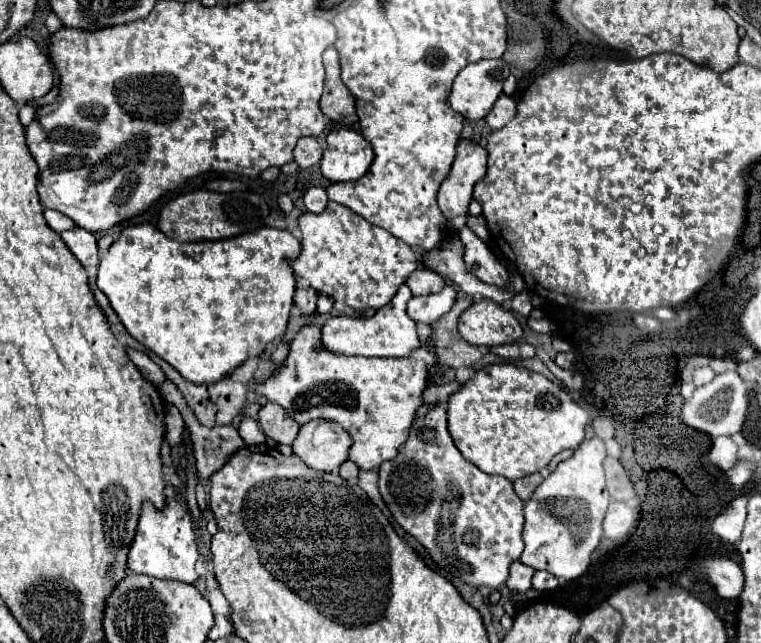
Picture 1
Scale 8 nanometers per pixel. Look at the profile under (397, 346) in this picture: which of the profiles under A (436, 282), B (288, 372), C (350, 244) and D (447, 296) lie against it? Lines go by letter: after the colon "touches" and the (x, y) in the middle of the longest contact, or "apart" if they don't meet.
A: touches (409, 288)
B: touches (355, 356)
C: touches (392, 296)
D: touches (407, 313)

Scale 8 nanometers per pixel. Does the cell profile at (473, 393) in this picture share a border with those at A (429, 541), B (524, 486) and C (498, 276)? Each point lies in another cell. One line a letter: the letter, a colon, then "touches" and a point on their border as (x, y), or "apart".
A: touches (465, 457)
B: touches (529, 475)
C: apart

